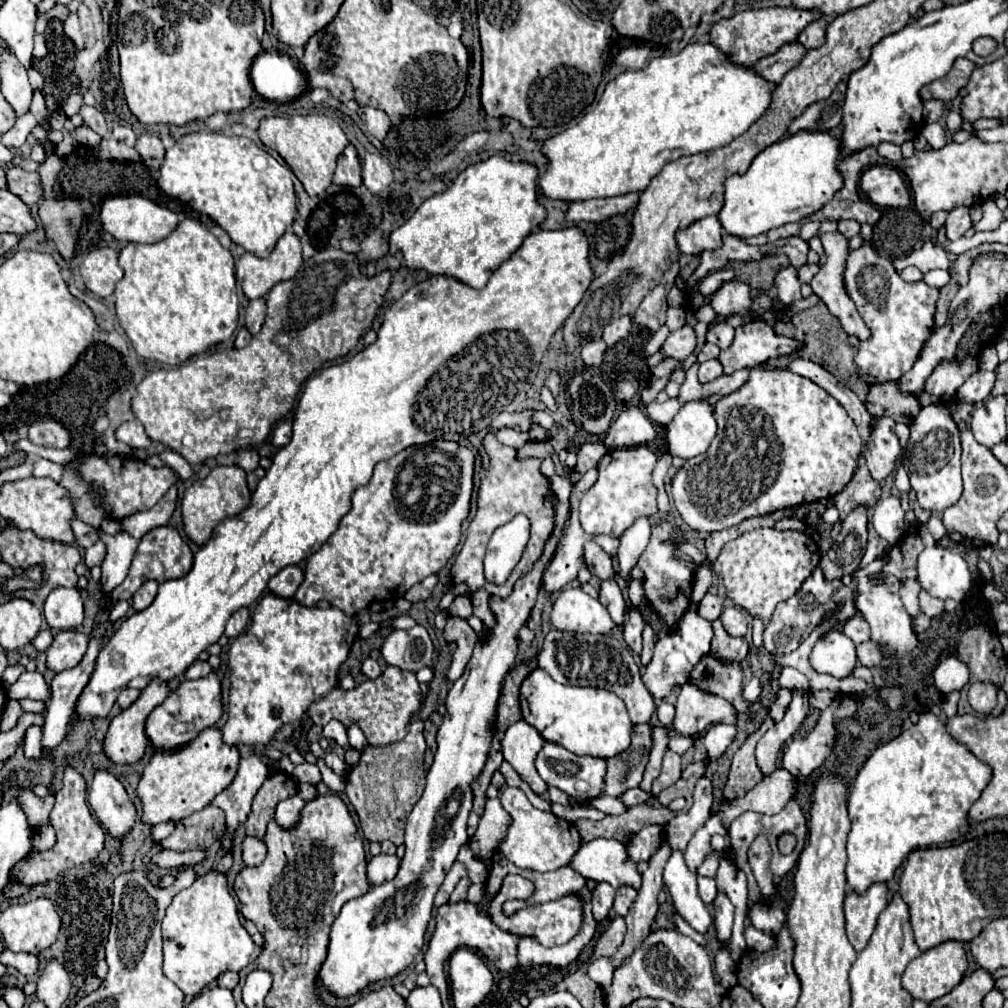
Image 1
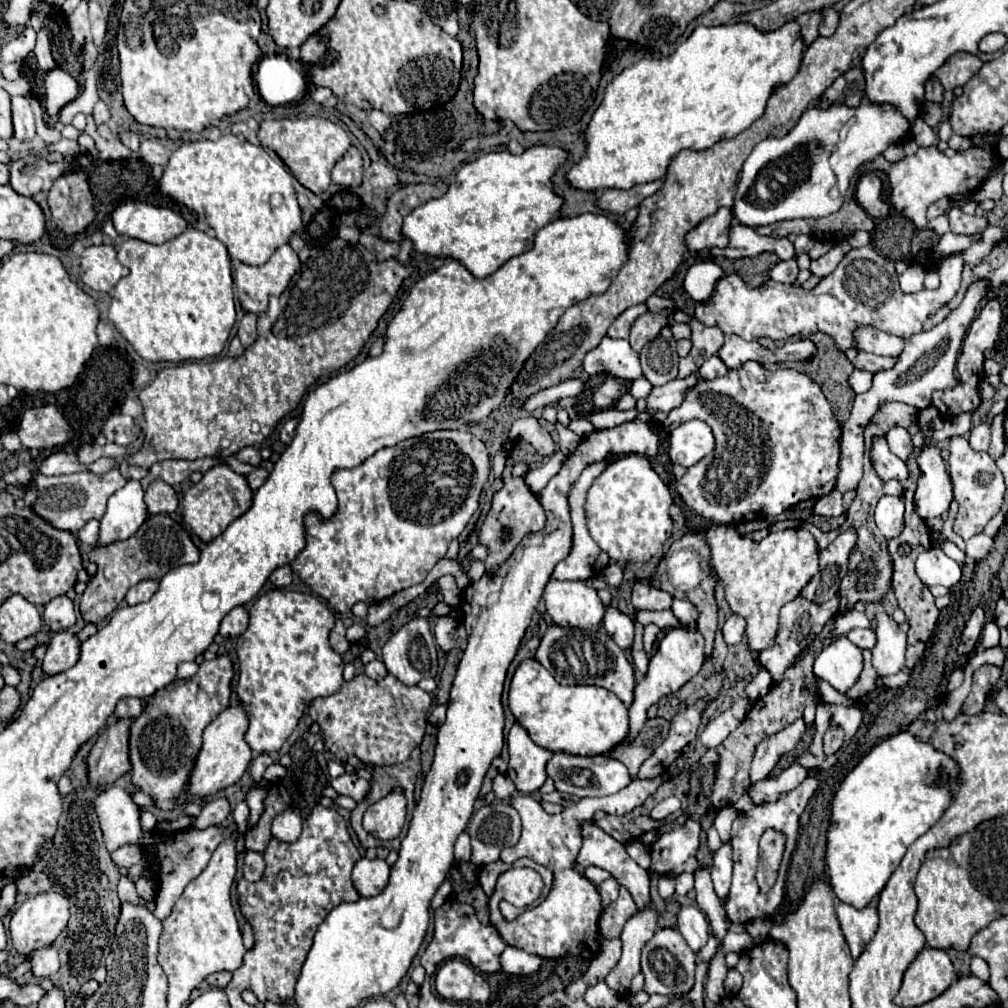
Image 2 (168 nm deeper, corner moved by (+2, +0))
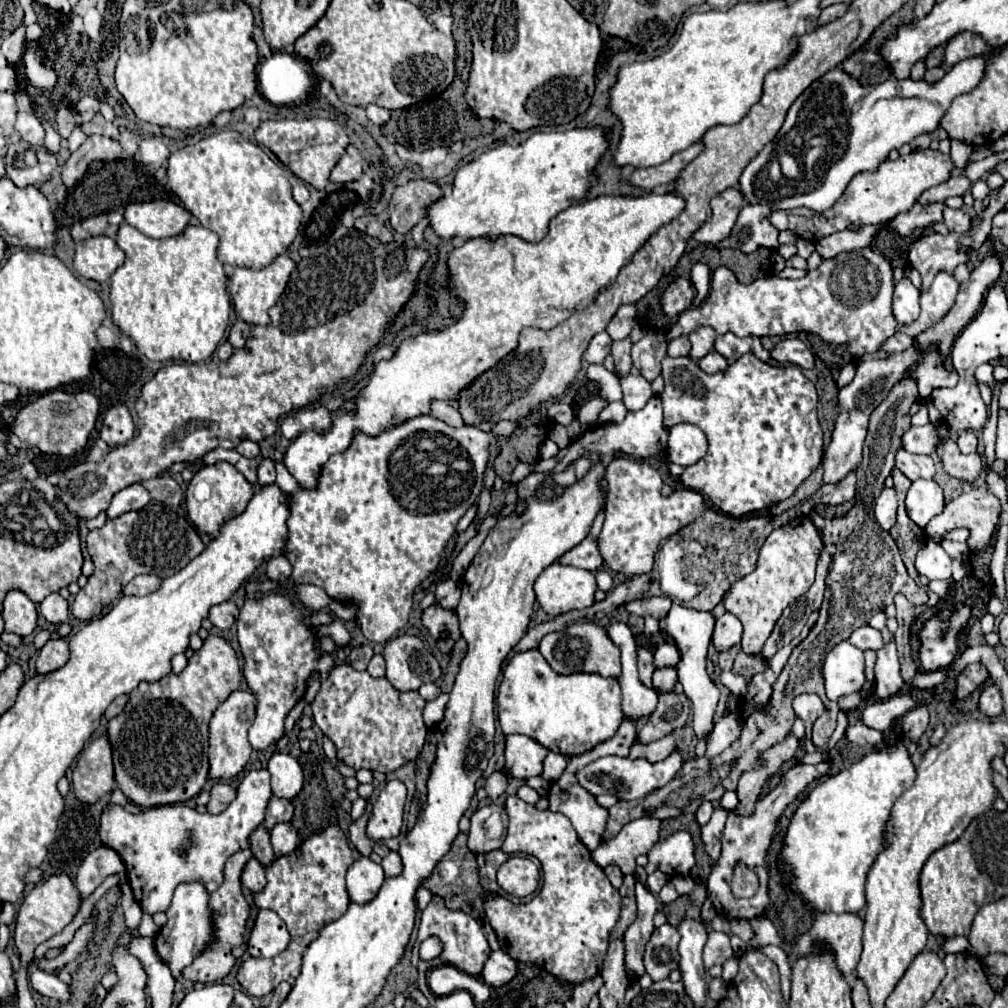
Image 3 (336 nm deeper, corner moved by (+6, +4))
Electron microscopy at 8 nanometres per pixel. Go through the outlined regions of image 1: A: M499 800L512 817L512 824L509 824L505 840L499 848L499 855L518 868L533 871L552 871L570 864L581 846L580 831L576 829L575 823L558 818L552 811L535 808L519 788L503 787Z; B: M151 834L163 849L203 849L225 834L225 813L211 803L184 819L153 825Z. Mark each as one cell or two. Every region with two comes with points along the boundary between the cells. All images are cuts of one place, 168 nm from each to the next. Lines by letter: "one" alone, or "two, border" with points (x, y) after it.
A: one
B: two, border (179, 819), (173, 830), (158, 842)

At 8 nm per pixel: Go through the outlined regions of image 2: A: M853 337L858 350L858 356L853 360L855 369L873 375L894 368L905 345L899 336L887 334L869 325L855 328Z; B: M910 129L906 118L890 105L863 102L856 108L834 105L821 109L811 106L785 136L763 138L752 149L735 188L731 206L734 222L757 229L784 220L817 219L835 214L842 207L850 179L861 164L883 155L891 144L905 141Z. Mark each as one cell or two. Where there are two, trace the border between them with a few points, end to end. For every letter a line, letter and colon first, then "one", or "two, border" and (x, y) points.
A: two, border (858, 351), (862, 350), (873, 354), (896, 357)
B: one

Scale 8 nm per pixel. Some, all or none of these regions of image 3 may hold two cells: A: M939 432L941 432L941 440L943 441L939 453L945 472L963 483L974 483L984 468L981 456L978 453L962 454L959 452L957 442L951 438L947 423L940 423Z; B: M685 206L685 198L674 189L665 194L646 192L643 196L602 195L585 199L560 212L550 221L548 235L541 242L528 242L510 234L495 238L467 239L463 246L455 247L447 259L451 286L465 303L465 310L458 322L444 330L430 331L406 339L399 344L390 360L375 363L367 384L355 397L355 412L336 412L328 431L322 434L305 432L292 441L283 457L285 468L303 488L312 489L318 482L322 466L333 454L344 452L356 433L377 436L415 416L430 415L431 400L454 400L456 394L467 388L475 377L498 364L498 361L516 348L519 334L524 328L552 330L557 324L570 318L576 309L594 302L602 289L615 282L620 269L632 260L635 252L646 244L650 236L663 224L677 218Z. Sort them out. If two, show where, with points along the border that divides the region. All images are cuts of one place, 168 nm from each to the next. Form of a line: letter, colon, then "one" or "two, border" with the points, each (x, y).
A: one
B: one

